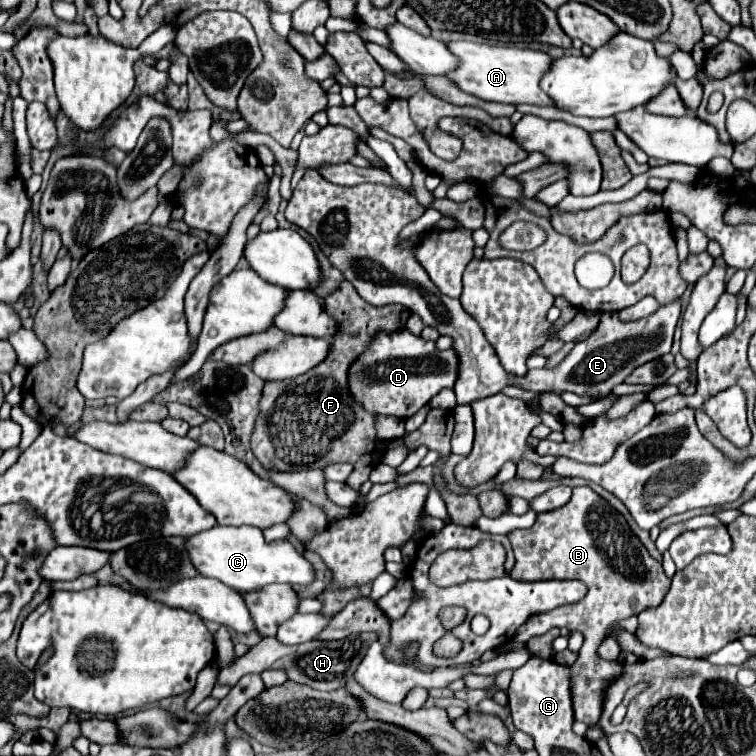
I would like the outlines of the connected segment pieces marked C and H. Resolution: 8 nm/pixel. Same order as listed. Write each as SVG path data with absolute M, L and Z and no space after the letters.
M215 525L197 537L187 539L187 549L193 565L203 577L213 577L239 593L251 593L271 583L311 585L315 581L313 565L289 541L267 543L259 527L221 527Z
M353 633L339 641L307 641L301 645L285 645L277 637L263 637L245 655L237 657L229 667L223 667L215 685L233 687L247 673L263 673L267 669L285 669L287 677L295 683L305 683L319 691L335 691L343 687L363 661L369 645L377 641L375 633Z

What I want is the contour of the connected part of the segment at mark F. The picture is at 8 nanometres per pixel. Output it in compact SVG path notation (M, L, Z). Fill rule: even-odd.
M343 281L341 289L325 299L325 307L341 325L341 333L333 339L333 353L329 353L327 361L317 365L317 369L311 369L301 377L265 383L265 399L261 399L261 417L257 419L251 437L251 449L267 471L289 473L323 469L329 463L347 461L355 467L347 483L359 489L377 465L377 461L371 459L381 459L387 451L387 441L377 437L377 415L365 411L365 407L349 393L349 367L365 353L377 333L403 329L411 313L403 305L369 305L357 295L349 281Z

